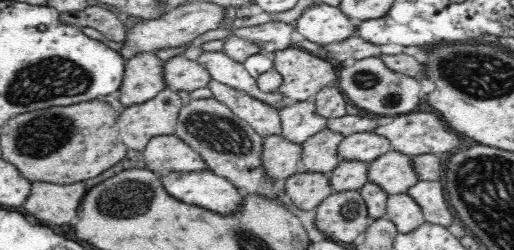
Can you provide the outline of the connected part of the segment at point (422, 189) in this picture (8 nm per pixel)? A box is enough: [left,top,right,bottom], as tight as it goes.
[408,180,455,228]

